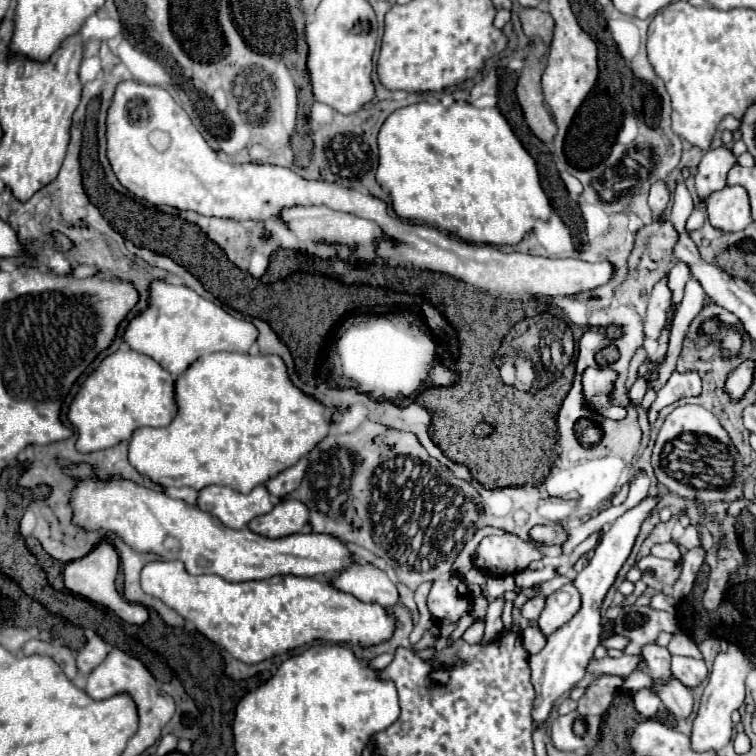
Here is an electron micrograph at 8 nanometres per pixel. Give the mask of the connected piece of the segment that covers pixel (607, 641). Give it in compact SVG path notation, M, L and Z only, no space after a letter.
M618 635L610 636L601 641L601 645L603 645L605 648L614 648L620 651L623 651L628 645L628 643L629 640L626 637Z

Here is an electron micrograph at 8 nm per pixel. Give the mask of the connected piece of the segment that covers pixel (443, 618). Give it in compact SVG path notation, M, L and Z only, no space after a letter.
M457 575L441 577L431 587L427 607L433 619L439 621L441 625L457 623L459 617L467 613L471 607L469 591Z

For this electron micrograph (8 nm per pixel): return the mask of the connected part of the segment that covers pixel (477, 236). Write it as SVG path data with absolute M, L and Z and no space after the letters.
M453 101L449 107L445 107L443 103L435 105L435 103L415 103L415 105L407 105L401 107L397 111L393 111L385 123L379 129L379 137L377 137L377 147L379 147L379 167L377 167L377 183L385 189L389 189L391 201L393 201L393 211L397 217L401 219L415 219L415 221L423 221L429 225L435 225L441 231L447 231L451 235L461 237L463 241L469 243L489 243L489 245L517 245L531 229L537 221L541 219L549 219L551 215L551 203L547 199L547 195L541 189L539 183L539 173L535 167L533 157L523 149L523 145L519 143L519 139L515 137L515 133L511 131L509 123L505 121L505 117L499 113L497 107L487 107L487 109L475 109L473 105L465 103L465 101Z

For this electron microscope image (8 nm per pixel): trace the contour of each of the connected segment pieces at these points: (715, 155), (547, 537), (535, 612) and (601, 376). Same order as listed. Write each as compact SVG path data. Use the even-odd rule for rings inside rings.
M725 145L717 149L709 149L703 155L695 173L695 189L697 189L697 197L701 203L705 203L711 193L725 187L727 171L735 163L737 163L737 157Z
M537 525L537 527L533 527L531 531L531 541L535 543L535 545L563 545L563 541L565 541L565 531L563 531L563 527L561 525Z
M535 597L531 601L527 601L523 607L521 607L521 613L523 617L527 617L529 621L535 621L539 615L541 615L541 609L543 609L543 597Z
M587 367L581 377L581 387L585 395L585 407L607 419L621 421L627 417L627 407L615 405L611 401L611 391L617 381L617 371L611 367Z

